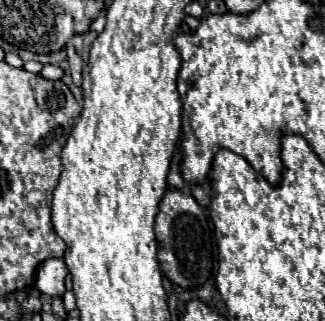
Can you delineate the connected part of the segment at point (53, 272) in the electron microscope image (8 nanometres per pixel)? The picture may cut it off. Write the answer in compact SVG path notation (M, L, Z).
M56 258L56 260L46 260L44 264L40 264L38 272L36 272L36 288L42 294L50 294L50 296L58 296L62 298L66 288L64 288L64 278L68 274L66 264Z

